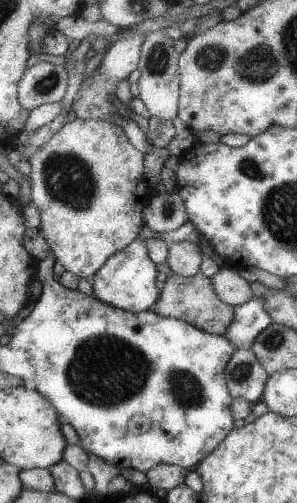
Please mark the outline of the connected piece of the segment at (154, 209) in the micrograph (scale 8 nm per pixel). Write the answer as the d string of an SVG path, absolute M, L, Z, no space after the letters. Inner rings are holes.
M177 189L157 195L145 207L145 225L157 232L176 231L188 220L184 199Z

